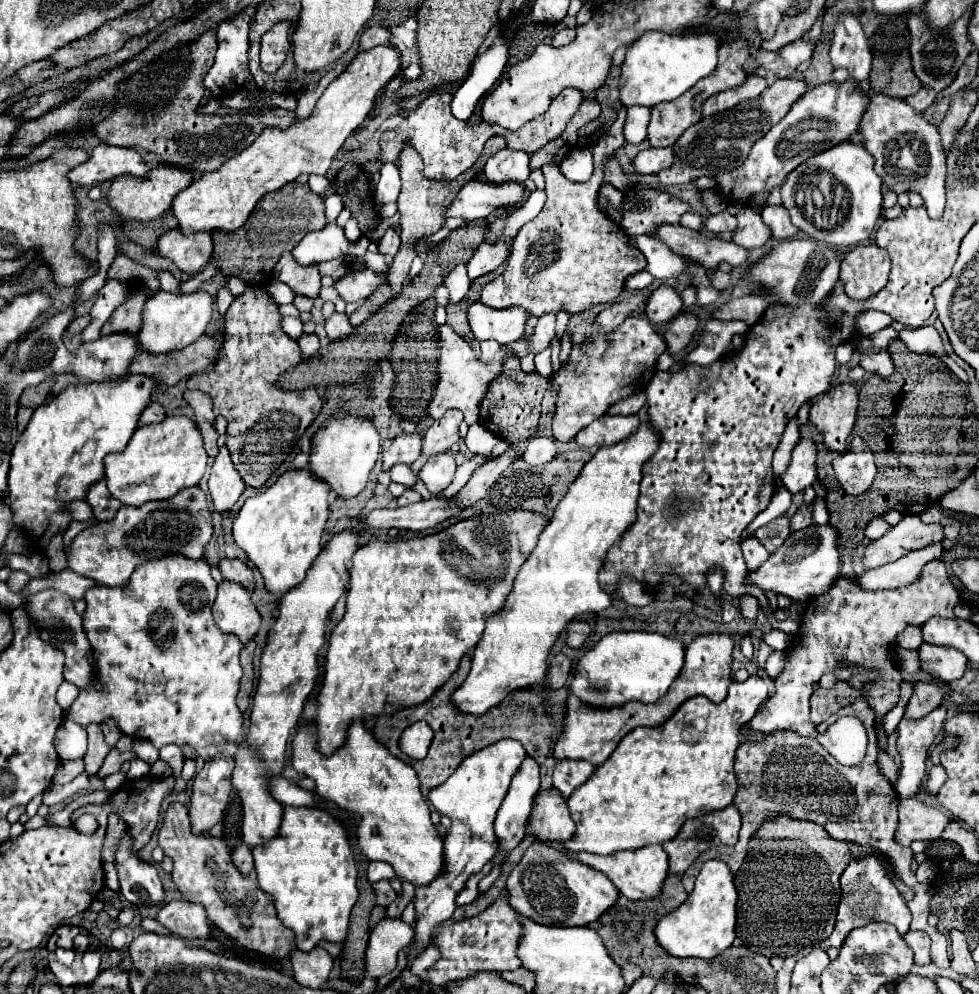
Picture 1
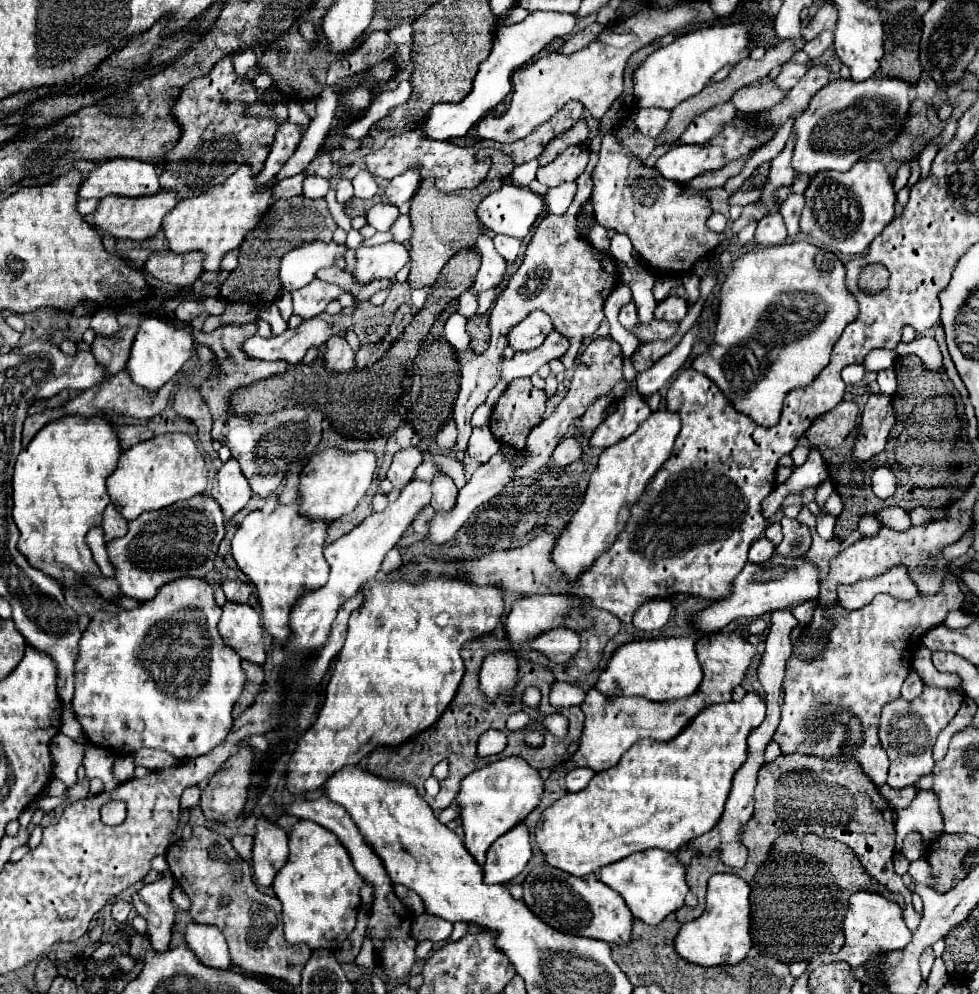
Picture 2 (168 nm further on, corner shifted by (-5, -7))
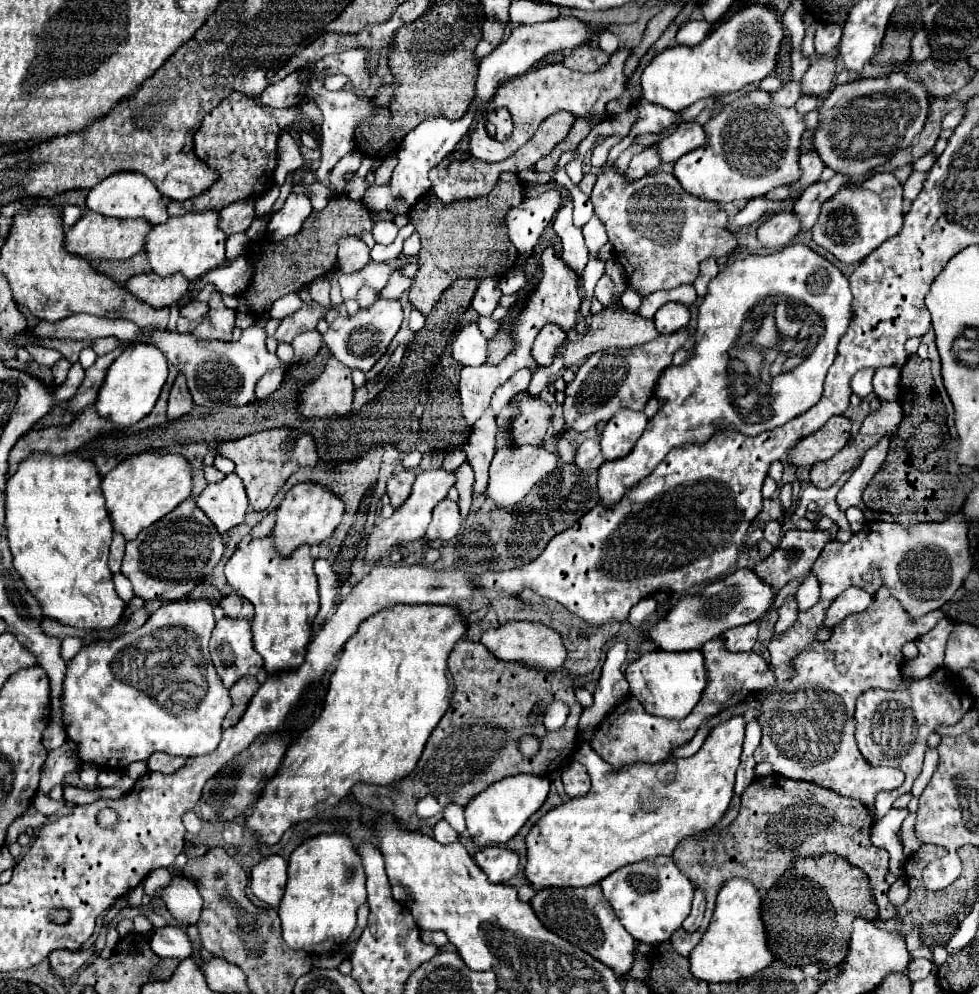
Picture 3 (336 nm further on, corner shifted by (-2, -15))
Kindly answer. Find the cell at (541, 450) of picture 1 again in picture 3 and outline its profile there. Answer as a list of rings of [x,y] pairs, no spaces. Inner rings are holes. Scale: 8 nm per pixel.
[[[585,439],[583,445],[579,445],[575,465],[581,469],[599,469],[605,463],[599,441],[597,439]]]

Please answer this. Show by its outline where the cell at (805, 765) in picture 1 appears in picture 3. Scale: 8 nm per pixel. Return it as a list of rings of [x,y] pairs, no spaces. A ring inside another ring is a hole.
[[[765,777],[753,781],[743,791],[739,813],[729,827],[721,831],[695,833],[683,839],[683,843],[679,843],[679,847],[675,849],[673,861],[695,887],[703,889],[707,897],[707,911],[699,931],[687,935],[683,933],[683,929],[679,929],[671,937],[671,945],[675,947],[675,951],[679,951],[679,955],[683,957],[691,955],[693,947],[699,943],[699,939],[709,927],[719,887],[723,887],[727,879],[745,877],[757,889],[769,891],[773,883],[793,865],[795,859],[821,857],[825,853],[841,855],[851,865],[865,871],[871,881],[875,901],[879,905],[879,919],[883,921],[893,919],[897,913],[887,899],[889,885],[885,881],[889,853],[885,849],[877,849],[871,845],[869,841],[873,829],[871,823],[873,823],[871,815],[861,801],[841,797],[823,787],[815,787],[815,783],[805,783],[805,781],[791,783],[783,781],[783,777]],[[783,783],[787,783],[787,787],[783,787]]]

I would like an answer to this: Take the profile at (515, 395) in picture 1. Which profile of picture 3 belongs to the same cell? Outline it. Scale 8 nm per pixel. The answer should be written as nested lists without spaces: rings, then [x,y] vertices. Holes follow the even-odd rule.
[[[519,393],[513,401],[521,409],[521,415],[511,423],[515,445],[525,445],[525,443],[539,445],[547,433],[549,421],[553,419],[551,407],[547,405],[547,401],[531,397],[527,393]]]

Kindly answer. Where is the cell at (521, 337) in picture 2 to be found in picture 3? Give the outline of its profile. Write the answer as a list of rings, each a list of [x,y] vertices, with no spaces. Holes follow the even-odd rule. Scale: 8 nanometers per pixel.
[[[545,325],[533,343],[533,357],[541,367],[549,367],[555,361],[557,347],[567,339],[567,333],[557,325]]]

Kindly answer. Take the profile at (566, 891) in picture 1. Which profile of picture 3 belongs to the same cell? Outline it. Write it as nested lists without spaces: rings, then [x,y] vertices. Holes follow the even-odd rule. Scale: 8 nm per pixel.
[[[599,885],[579,887],[579,889],[543,889],[537,891],[537,895],[531,901],[531,907],[535,909],[539,921],[553,931],[555,935],[563,937],[565,941],[577,945],[609,969],[617,977],[627,975],[627,969],[631,969],[635,961],[635,939],[625,931],[625,927],[619,923],[615,911],[611,911],[611,905],[607,899],[603,899]]]

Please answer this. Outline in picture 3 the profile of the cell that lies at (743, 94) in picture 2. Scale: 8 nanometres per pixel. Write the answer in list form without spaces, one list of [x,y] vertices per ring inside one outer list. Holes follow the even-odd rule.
[[[791,81],[787,85],[783,85],[777,93],[771,93],[771,99],[773,103],[777,105],[783,105],[783,107],[791,107],[797,103],[797,99],[803,95],[801,91],[801,83],[799,81]]]

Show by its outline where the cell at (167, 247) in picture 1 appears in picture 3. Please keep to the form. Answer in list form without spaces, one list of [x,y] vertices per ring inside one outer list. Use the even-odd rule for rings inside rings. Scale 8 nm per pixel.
[[[143,273],[143,275],[131,277],[125,283],[125,289],[131,291],[131,295],[141,299],[143,303],[155,309],[161,309],[161,307],[175,305],[187,293],[189,281],[181,273],[175,273],[169,277]]]

